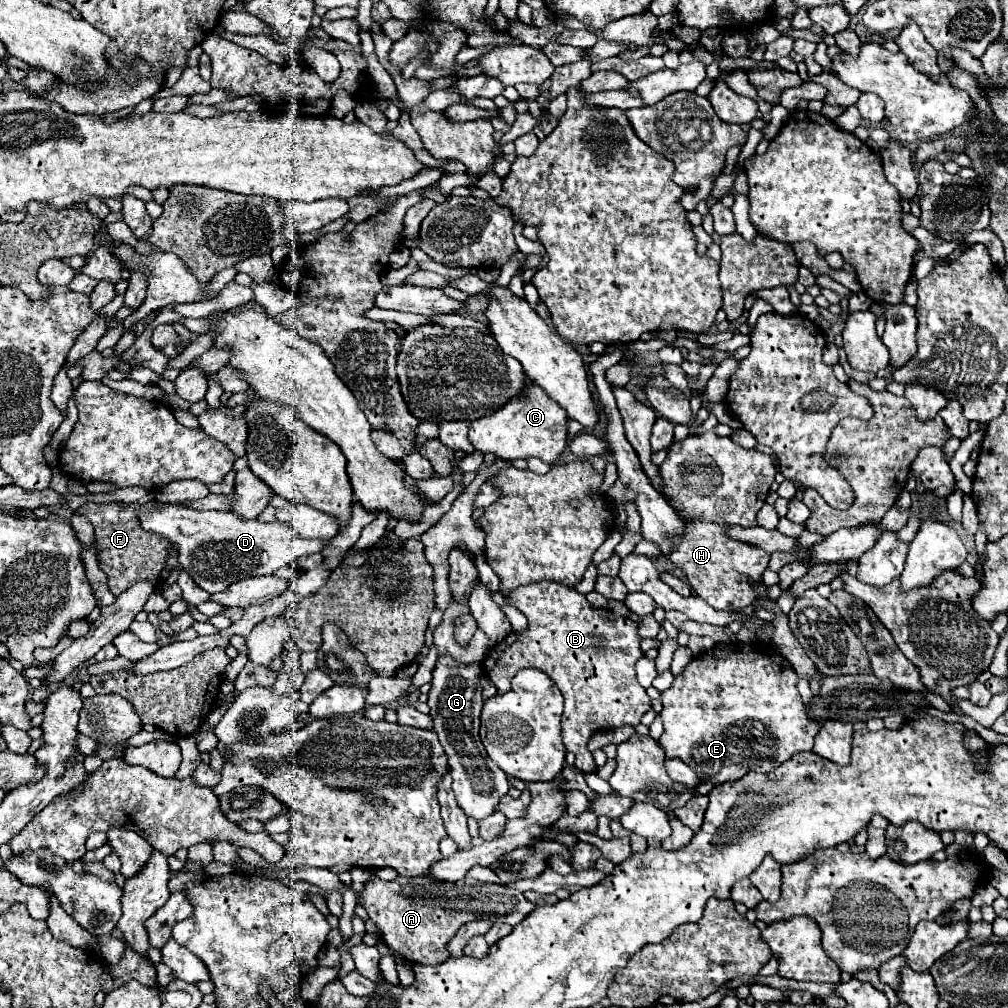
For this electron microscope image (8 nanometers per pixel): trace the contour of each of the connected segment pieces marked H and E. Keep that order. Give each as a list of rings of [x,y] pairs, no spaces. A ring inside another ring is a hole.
[[[707,431],[673,443],[659,471],[665,479],[665,491],[681,503],[681,511],[693,515],[693,523],[687,523],[687,535],[673,539],[677,545],[669,561],[687,575],[691,589],[713,609],[737,611],[751,605],[755,595],[749,579],[761,579],[769,563],[769,553],[729,539],[725,525],[757,525],[755,515],[763,507],[777,473],[771,457],[759,451],[747,451],[731,439],[719,437],[715,431]]]
[[[733,641],[733,643],[717,643],[713,649],[705,651],[703,655],[695,657],[683,671],[683,675],[677,675],[671,683],[671,687],[661,695],[661,703],[663,703],[663,711],[659,713],[661,719],[663,719],[663,735],[659,739],[659,745],[665,749],[665,755],[669,759],[677,757],[677,759],[683,759],[695,773],[699,779],[703,781],[713,781],[715,785],[721,785],[721,783],[727,783],[727,781],[737,781],[741,779],[745,773],[749,771],[775,771],[779,765],[783,765],[785,761],[789,761],[795,753],[799,751],[811,751],[813,749],[813,739],[815,735],[819,733],[821,725],[817,721],[813,721],[809,715],[807,715],[807,709],[801,701],[801,695],[797,691],[797,673],[793,671],[793,667],[789,665],[789,661],[779,655],[777,651],[773,651],[773,647],[757,647],[755,643],[741,643],[741,641]]]

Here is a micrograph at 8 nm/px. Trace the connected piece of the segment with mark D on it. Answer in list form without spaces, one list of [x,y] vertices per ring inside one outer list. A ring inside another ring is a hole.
[[[153,501],[147,505],[133,505],[139,513],[141,527],[177,543],[181,549],[179,563],[193,577],[193,581],[209,593],[225,591],[241,579],[273,575],[299,555],[323,553],[323,549],[329,547],[329,541],[299,537],[289,523],[261,523],[257,519],[243,519],[241,515],[227,511],[195,511],[181,505],[159,505],[161,509],[153,509],[153,505]]]

